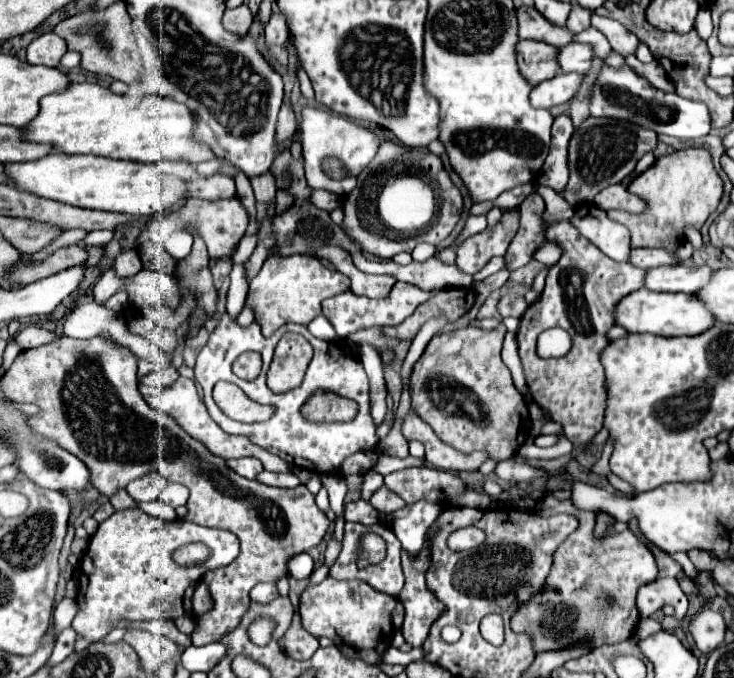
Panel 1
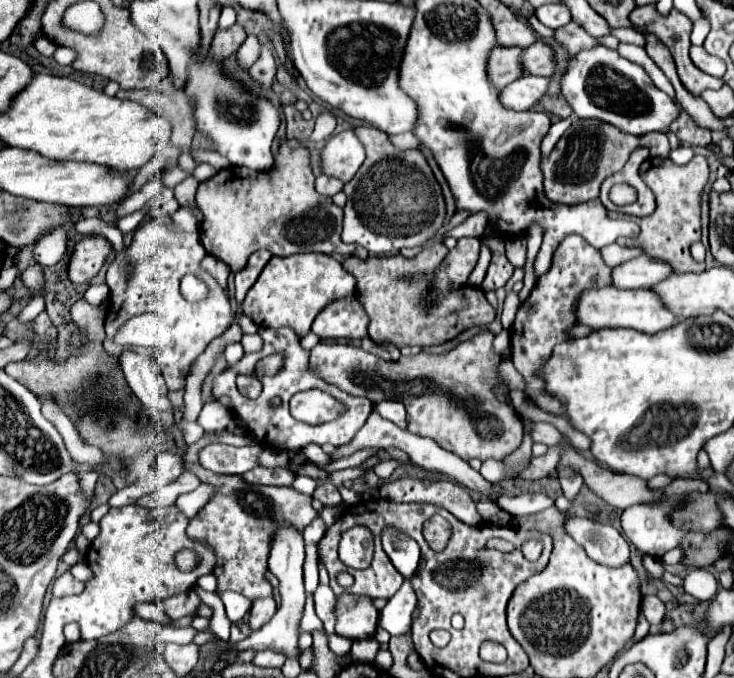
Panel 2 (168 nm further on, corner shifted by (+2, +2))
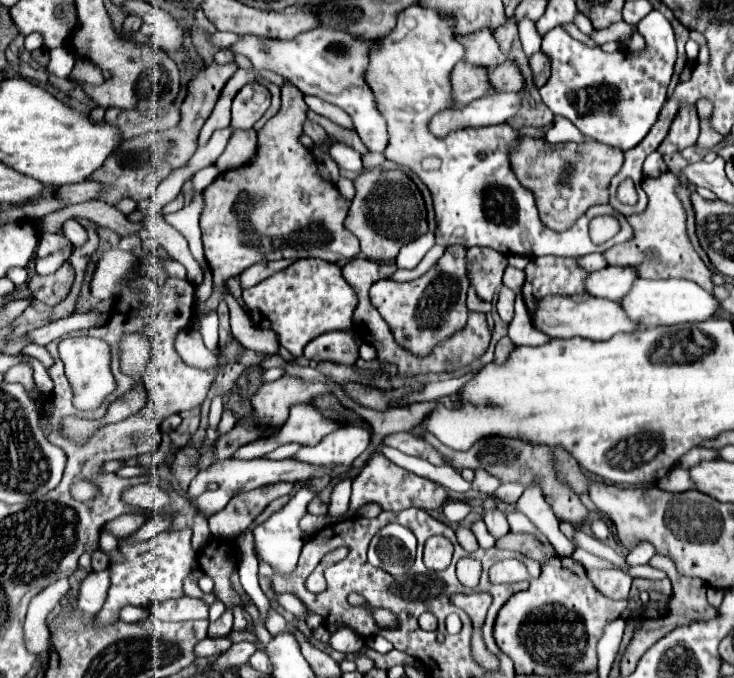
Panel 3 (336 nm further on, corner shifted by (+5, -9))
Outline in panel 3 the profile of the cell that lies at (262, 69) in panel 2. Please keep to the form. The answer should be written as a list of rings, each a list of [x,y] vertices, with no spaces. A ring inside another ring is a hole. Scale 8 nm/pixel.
[[[246,84],[232,102],[232,124],[234,130],[252,128],[262,114],[270,108],[270,90],[264,84]]]

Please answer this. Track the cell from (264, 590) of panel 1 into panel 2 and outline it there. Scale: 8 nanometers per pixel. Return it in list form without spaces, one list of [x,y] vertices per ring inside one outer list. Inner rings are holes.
[[[261,597],[261,599],[255,599],[253,601],[253,607],[251,607],[251,615],[249,615],[249,629],[251,631],[257,631],[261,629],[275,613],[275,599],[271,597]]]

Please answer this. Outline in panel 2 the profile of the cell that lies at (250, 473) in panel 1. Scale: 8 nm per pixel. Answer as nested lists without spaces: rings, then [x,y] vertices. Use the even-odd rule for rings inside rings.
[[[213,443],[199,453],[199,463],[219,475],[243,475],[257,467],[257,457],[263,449],[259,445],[231,447]]]

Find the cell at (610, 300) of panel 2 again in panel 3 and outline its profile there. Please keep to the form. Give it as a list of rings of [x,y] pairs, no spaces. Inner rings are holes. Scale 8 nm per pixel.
[[[576,294],[576,296],[550,296],[540,304],[536,312],[532,312],[532,322],[538,330],[552,338],[592,338],[592,340],[608,340],[618,332],[638,332],[640,324],[634,322],[620,302],[612,302],[606,298],[598,298],[592,294]]]

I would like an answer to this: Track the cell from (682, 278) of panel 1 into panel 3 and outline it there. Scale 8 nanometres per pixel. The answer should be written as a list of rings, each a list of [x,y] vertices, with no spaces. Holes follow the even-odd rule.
[[[608,266],[600,272],[592,272],[588,276],[588,288],[586,292],[592,296],[608,298],[620,302],[632,288],[632,284],[638,280],[638,270],[636,268],[618,268],[618,266]]]

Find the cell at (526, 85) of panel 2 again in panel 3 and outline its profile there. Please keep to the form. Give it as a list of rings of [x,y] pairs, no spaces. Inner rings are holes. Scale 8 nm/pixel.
[[[492,92],[480,100],[474,100],[468,106],[458,106],[456,112],[442,112],[432,118],[432,134],[446,136],[452,128],[468,128],[468,126],[490,126],[502,124],[518,114],[522,106],[522,98],[514,92]]]

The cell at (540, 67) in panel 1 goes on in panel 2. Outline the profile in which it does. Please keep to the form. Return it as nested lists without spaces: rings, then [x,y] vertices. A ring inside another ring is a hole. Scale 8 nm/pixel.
[[[495,47],[491,49],[491,59],[487,59],[487,75],[491,77],[491,85],[503,89],[511,81],[515,81],[523,73],[521,69],[521,49],[517,47]]]

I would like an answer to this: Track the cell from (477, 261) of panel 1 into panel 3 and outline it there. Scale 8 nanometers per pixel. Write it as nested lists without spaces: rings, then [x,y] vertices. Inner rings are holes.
[[[456,246],[456,248],[446,248],[446,254],[438,260],[438,264],[418,280],[410,282],[378,280],[370,288],[370,300],[380,312],[380,316],[390,324],[396,342],[400,342],[400,346],[408,348],[412,354],[426,356],[426,352],[430,352],[436,342],[452,336],[466,324],[468,286],[470,278],[468,278],[466,248]]]

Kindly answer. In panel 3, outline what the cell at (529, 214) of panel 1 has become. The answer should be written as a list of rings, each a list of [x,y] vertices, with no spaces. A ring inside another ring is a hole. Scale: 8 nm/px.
[[[474,246],[474,248],[468,248],[468,268],[470,268],[470,284],[476,286],[476,292],[482,300],[486,302],[492,302],[494,296],[498,294],[500,286],[502,286],[502,276],[504,276],[504,270],[508,266],[508,258],[504,254],[492,248],[480,248],[480,246]]]

